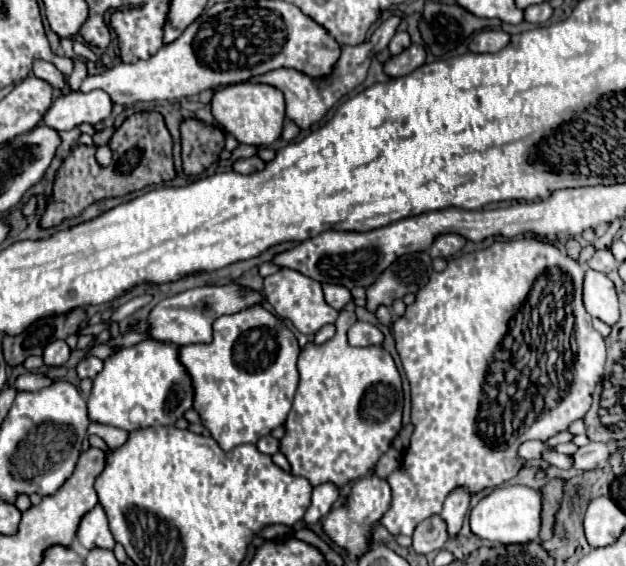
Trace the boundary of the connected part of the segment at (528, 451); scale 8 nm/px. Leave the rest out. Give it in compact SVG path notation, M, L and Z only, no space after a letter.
M530 440L530 442L522 442L522 446L518 448L518 456L524 458L528 466L536 466L544 470L550 466L547 462L542 460L542 450L544 450L544 442L540 440Z

